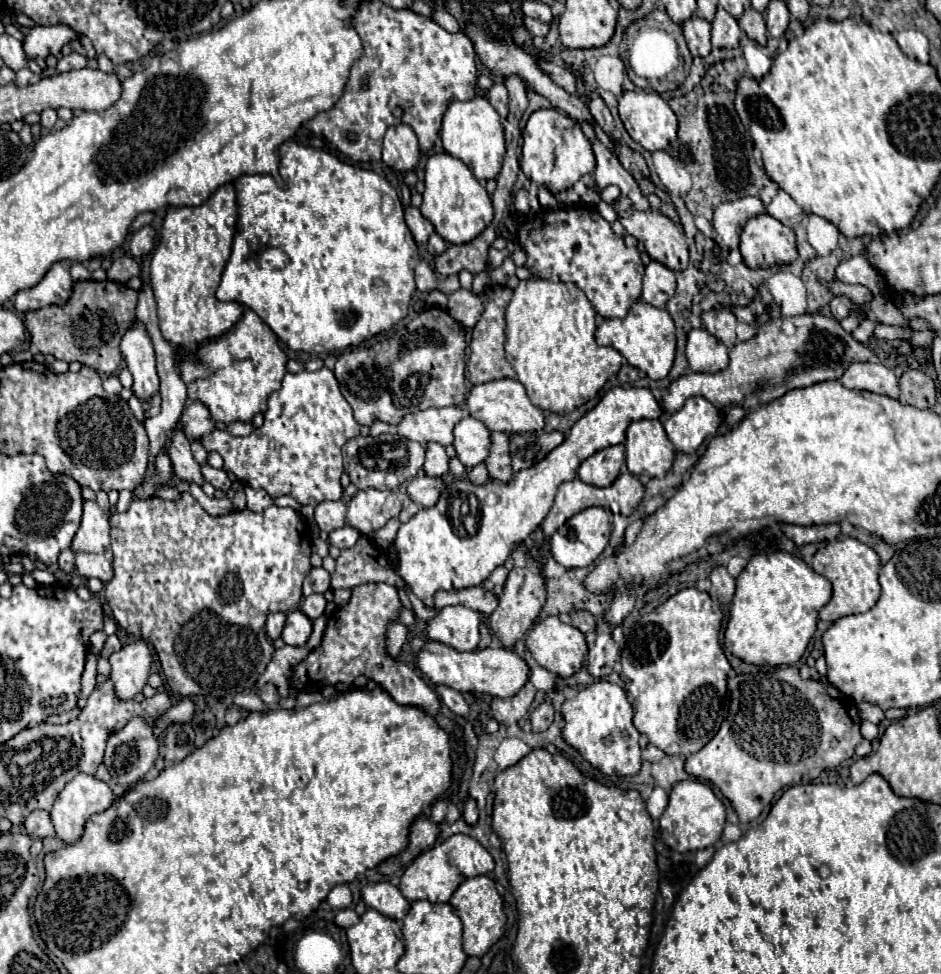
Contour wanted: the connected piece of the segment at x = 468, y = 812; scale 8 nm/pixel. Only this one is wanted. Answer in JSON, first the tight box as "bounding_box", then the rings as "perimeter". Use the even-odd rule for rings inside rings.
{"bounding_box":[462,798,478,824],"perimeter":[[[466,798],[464,800],[464,812],[462,812],[462,818],[468,822],[468,824],[476,824],[476,820],[478,820],[478,810],[476,810],[476,802],[474,802],[474,798]]]}

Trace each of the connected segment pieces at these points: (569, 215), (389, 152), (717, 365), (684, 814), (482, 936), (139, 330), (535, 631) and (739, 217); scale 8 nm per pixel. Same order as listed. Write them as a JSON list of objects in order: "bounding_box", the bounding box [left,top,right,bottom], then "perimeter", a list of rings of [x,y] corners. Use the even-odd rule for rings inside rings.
[{"bounding_box":[516,208,644,320],"perimeter":[[[558,208],[558,210],[554,210],[554,212],[540,214],[540,216],[532,218],[532,220],[522,222],[522,224],[518,226],[516,238],[518,238],[518,242],[520,242],[522,250],[524,250],[524,252],[526,252],[526,256],[528,256],[528,258],[526,258],[526,268],[528,268],[528,272],[530,272],[534,278],[554,280],[554,276],[558,276],[558,280],[562,280],[562,282],[574,282],[578,288],[582,288],[582,290],[584,290],[584,294],[586,294],[586,298],[590,300],[592,308],[594,308],[594,310],[596,310],[596,314],[598,314],[600,318],[604,318],[604,320],[612,320],[612,318],[626,316],[626,314],[628,314],[628,308],[632,308],[632,304],[640,298],[640,292],[642,292],[642,274],[644,274],[644,264],[642,264],[642,260],[640,260],[640,252],[638,252],[638,248],[636,248],[636,246],[626,246],[626,244],[624,244],[624,240],[612,232],[610,224],[608,224],[608,222],[606,222],[606,220],[604,220],[596,210],[588,210],[588,208]]]},{"bounding_box":[382,124,420,172],"perimeter":[[[408,124],[390,126],[382,144],[382,160],[396,172],[412,172],[418,166],[420,150],[414,130]],[[416,158],[416,160],[414,160]]]},{"bounding_box":[686,328,728,372],"perimeter":[[[698,328],[688,334],[686,360],[692,372],[720,372],[728,366],[728,348],[704,328]]]},{"bounding_box":[660,780,726,852],"perimeter":[[[682,780],[670,792],[668,808],[660,818],[660,832],[662,832],[662,840],[672,850],[678,850],[678,852],[702,850],[702,848],[714,846],[720,840],[724,822],[726,822],[724,804],[716,798],[710,786],[698,780]]]},{"bounding_box":[450,876,508,958],"perimeter":[[[474,876],[474,878],[464,880],[458,886],[458,890],[452,894],[450,906],[460,916],[462,926],[464,926],[464,936],[462,936],[464,952],[468,956],[482,958],[502,938],[502,934],[506,930],[506,920],[508,920],[504,914],[504,904],[496,890],[494,880],[488,876]]]},{"bounding_box":[120,318,158,400],"perimeter":[[[138,318],[130,324],[128,332],[122,336],[120,352],[124,356],[126,368],[134,376],[134,394],[144,400],[158,392],[158,374],[156,374],[156,358],[154,344],[148,336],[146,324]]]},{"bounding_box":[526,616,588,678],"perimeter":[[[546,616],[540,622],[536,622],[526,634],[526,648],[530,650],[532,658],[540,666],[544,666],[546,670],[550,670],[550,672],[554,672],[562,678],[568,678],[576,670],[580,670],[580,666],[584,662],[584,656],[588,652],[582,632],[578,628],[574,628],[572,624],[562,622],[558,616]]]},{"bounding_box":[712,198,764,262],"perimeter":[[[740,198],[734,202],[722,202],[714,210],[714,232],[716,232],[716,246],[712,250],[712,256],[716,262],[724,260],[728,250],[738,248],[738,236],[742,232],[742,226],[750,216],[764,214],[764,204],[758,198]]]}]

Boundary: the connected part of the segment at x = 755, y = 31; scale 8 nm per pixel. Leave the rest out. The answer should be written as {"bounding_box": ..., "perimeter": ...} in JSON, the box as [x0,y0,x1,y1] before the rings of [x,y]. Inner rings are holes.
{"bounding_box":[738,8,766,44],"perimeter":[[[746,8],[742,12],[742,16],[738,18],[738,24],[740,28],[748,34],[748,38],[756,40],[758,44],[766,44],[766,22],[764,22],[764,16],[760,12],[756,12],[754,8]]]}

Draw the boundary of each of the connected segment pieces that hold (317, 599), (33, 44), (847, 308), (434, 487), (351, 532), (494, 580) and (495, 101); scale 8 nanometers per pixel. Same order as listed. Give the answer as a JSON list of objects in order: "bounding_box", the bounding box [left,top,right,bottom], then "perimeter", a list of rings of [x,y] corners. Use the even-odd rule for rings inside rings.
[{"bounding_box":[300,594,326,620],"perimeter":[[[312,594],[312,596],[306,596],[302,600],[302,606],[300,610],[310,618],[310,620],[316,620],[318,616],[324,614],[324,608],[326,608],[326,600],[322,594]]]},{"bounding_box":[24,24,78,58],"perimeter":[[[56,24],[56,26],[34,26],[26,34],[24,42],[24,52],[28,58],[46,58],[50,54],[58,54],[60,48],[66,42],[78,40],[78,32],[68,28],[66,24]]]},{"bounding_box":[828,296,852,322],"perimeter":[[[834,296],[828,306],[830,306],[832,316],[834,316],[838,322],[844,320],[844,318],[852,312],[852,300],[848,300],[848,298],[844,298],[844,296]]]},{"bounding_box":[408,474,444,508],"perimeter":[[[418,474],[410,484],[408,484],[408,496],[416,502],[422,504],[424,508],[430,508],[436,504],[440,498],[440,492],[444,490],[444,482],[434,476]]]},{"bounding_box":[328,526,362,548],"perimeter":[[[344,526],[344,528],[340,528],[340,530],[334,530],[334,532],[330,534],[328,542],[330,542],[332,546],[338,546],[338,548],[352,548],[360,536],[362,536],[362,534],[356,532],[356,528]]]},{"bounding_box":[484,566,508,594],"perimeter":[[[498,566],[492,574],[490,574],[490,578],[486,578],[484,580],[484,588],[488,588],[488,590],[492,590],[494,594],[498,592],[498,590],[502,590],[504,588],[504,582],[506,582],[506,576],[508,576],[508,570],[504,568],[504,566]]]},{"bounding_box":[488,82,508,118],"perimeter":[[[502,82],[494,84],[488,90],[488,100],[496,108],[496,112],[500,114],[500,118],[506,118],[508,116],[508,90],[506,90],[506,86]]]}]

